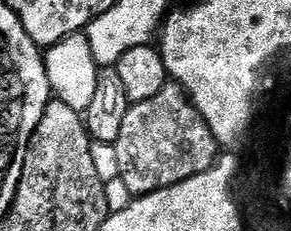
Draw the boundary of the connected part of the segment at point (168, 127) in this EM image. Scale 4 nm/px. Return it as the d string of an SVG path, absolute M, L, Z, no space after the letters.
M173 83L166 84L159 95L130 104L126 108L118 128L118 137L111 150L117 156L117 169L121 172L118 173L119 180L127 185L127 191L131 191L134 198L146 197L149 193L166 189L175 183L183 183L207 171L219 160L219 146L212 131L185 93Z

